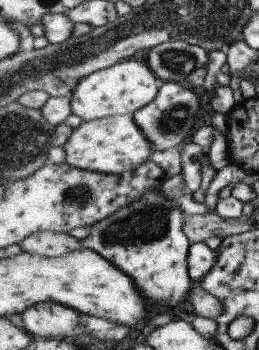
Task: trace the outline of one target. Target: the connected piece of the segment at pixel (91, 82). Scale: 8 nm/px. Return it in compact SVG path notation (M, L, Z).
M130 58L83 79L71 100L73 114L79 116L82 122L119 115L134 116L143 107L155 101L163 85L163 80L158 78L145 59L137 61Z

